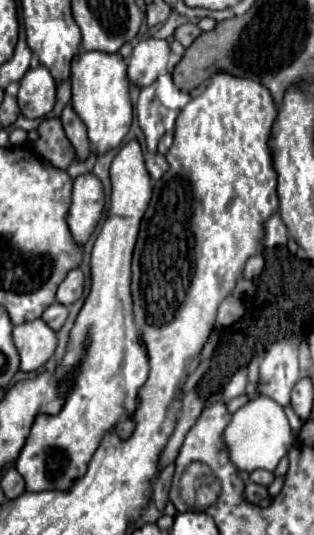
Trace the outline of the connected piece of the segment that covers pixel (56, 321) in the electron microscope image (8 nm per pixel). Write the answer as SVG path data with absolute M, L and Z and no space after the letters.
M52 303L52 305L44 311L44 315L42 315L42 319L44 319L54 331L58 331L58 329L64 325L66 317L68 317L68 307L62 305L62 303Z

